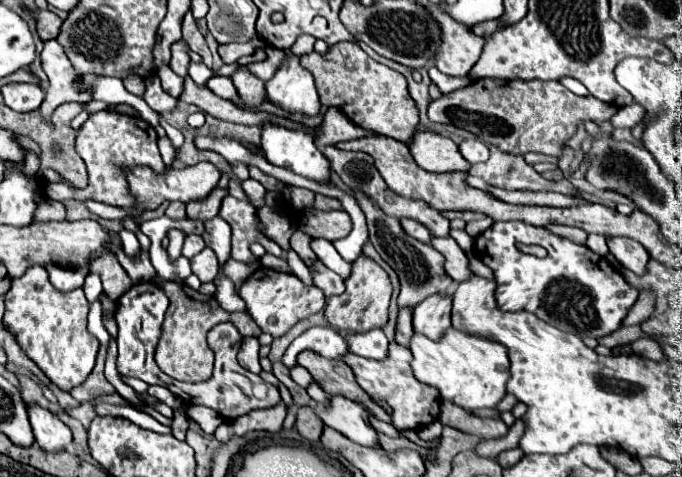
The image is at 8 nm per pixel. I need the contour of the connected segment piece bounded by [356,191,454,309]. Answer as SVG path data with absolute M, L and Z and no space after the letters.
M360 191L356 193L356 201L362 207L366 221L368 221L368 231L370 231L370 241L376 247L376 251L380 253L380 257L398 273L400 277L400 295L398 295L398 305L400 307L408 307L414 309L418 303L422 303L424 299L428 299L430 295L452 295L454 287L454 279L450 279L450 275L446 275L444 269L444 259L438 251L434 251L430 245L416 241L414 237L406 235L404 229L400 227L400 221L394 217L388 217L386 213L382 213L366 195L362 195Z

